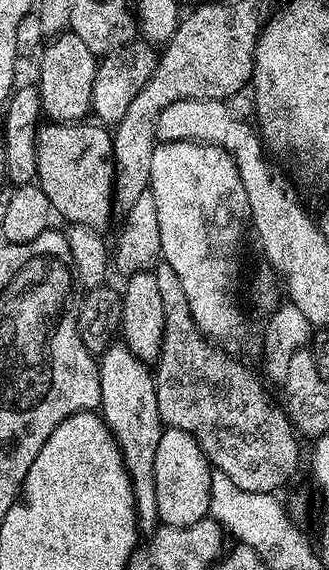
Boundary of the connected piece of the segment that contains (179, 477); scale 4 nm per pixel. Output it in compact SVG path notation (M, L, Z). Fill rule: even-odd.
M166 427L155 450L155 502L162 525L187 527L210 515L211 465L192 432Z

